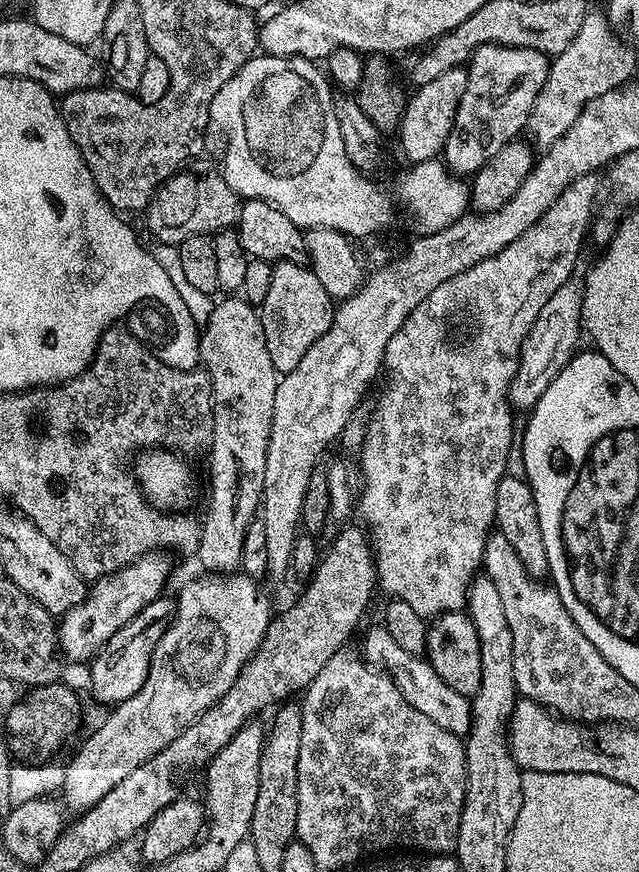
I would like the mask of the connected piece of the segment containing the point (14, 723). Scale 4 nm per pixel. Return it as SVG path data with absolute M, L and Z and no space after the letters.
M63 683L46 684L36 686L31 689L32 692L23 697L6 715L8 729L6 735L8 738L8 747L13 757L19 758L24 762L40 761L48 762L53 759L52 752L56 752L64 743L68 736L72 736L80 728L80 704L76 701L76 696L68 688L63 688Z

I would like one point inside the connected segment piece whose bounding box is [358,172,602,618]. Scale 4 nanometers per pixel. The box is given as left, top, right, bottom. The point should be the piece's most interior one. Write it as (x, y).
(433, 455)

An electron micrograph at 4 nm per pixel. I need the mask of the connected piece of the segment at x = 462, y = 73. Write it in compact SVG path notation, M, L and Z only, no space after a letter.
M461 66L454 70L446 70L439 78L419 85L416 93L407 97L404 112L400 115L400 148L404 156L412 164L421 164L427 160L437 159L444 151L446 138L450 138L450 130L454 126L454 114L458 114L458 102L462 102L462 94L466 90L468 69Z

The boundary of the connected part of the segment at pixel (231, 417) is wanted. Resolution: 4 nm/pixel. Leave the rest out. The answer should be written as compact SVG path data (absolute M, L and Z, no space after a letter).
M232 294L224 301L217 303L213 307L210 318L202 326L200 334L200 364L203 371L207 372L210 382L212 383L212 397L214 398L214 426L212 427L212 443L210 445L210 453L212 452L212 461L209 462L208 468L212 471L212 489L208 492L208 509L202 515L202 525L200 528L200 551L198 559L205 573L208 574L232 574L241 567L240 559L243 554L243 543L246 539L246 530L251 526L253 520L257 519L258 513L261 511L261 500L263 498L264 483L266 482L266 458L267 444L270 438L272 411L274 410L274 394L278 383L278 373L274 362L270 362L270 350L266 348L266 338L262 330L262 322L260 321L260 313L247 300L239 295Z

